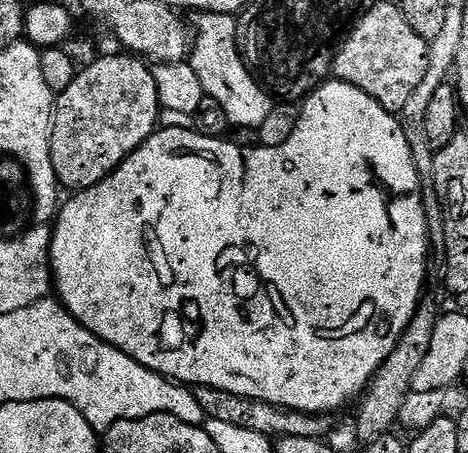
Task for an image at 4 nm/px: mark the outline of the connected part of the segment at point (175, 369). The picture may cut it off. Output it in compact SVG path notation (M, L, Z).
M333 78L320 84L314 92L309 93L300 105L299 111L301 117L291 134L291 138L287 138L287 142L283 142L283 146L275 146L274 148L260 146L240 148L237 144L228 144L228 139L204 136L194 132L192 128L161 128L154 131L152 136L148 136L106 180L100 180L95 186L80 189L76 194L70 195L73 197L69 201L66 199L60 205L55 223L52 225L53 241L49 247L49 266L53 269L52 287L55 289L56 299L61 301L62 306L83 327L91 330L91 334L95 334L103 342L115 346L120 352L127 354L147 370L157 372L174 382L180 382L182 385L211 386L219 390L227 390L233 395L241 395L243 398L262 400L281 409L311 413L333 414L336 413L336 408L343 407L348 400L354 399L353 401L356 401L368 388L369 381L377 373L379 366L383 366L387 354L391 354L391 350L395 350L403 330L409 325L418 304L423 299L421 291L425 288L425 275L429 272L431 245L425 207L421 201L421 179L415 170L415 160L411 158L411 146L407 146L407 136L403 134L400 119L394 113L388 112L383 106L379 106L379 102L375 102L375 98L363 94L363 90Z

